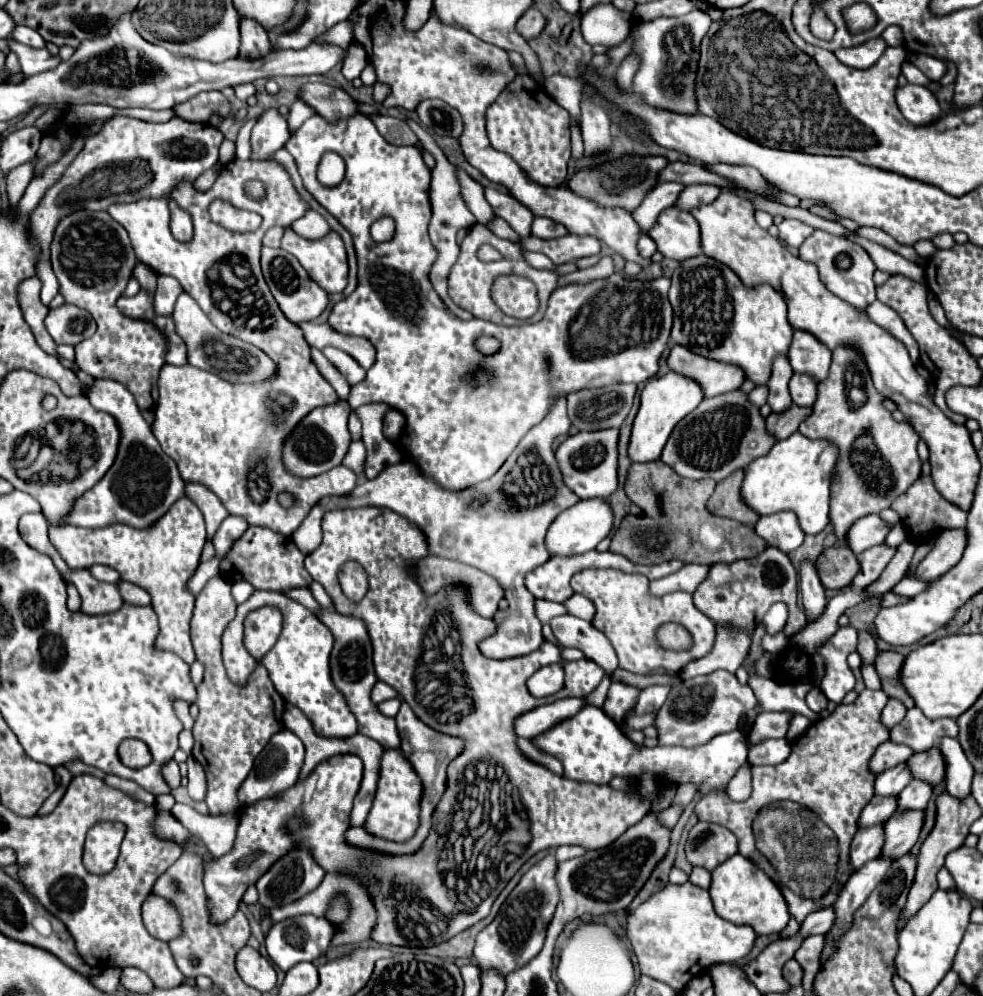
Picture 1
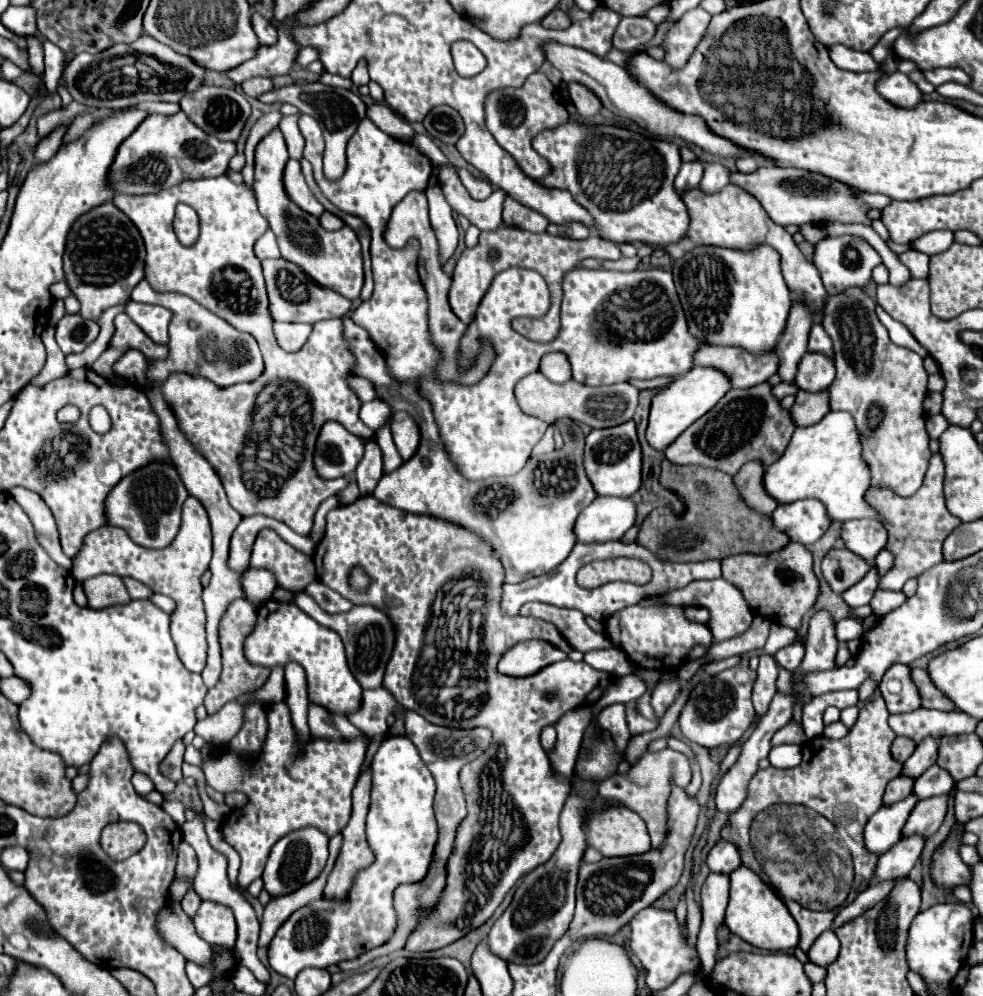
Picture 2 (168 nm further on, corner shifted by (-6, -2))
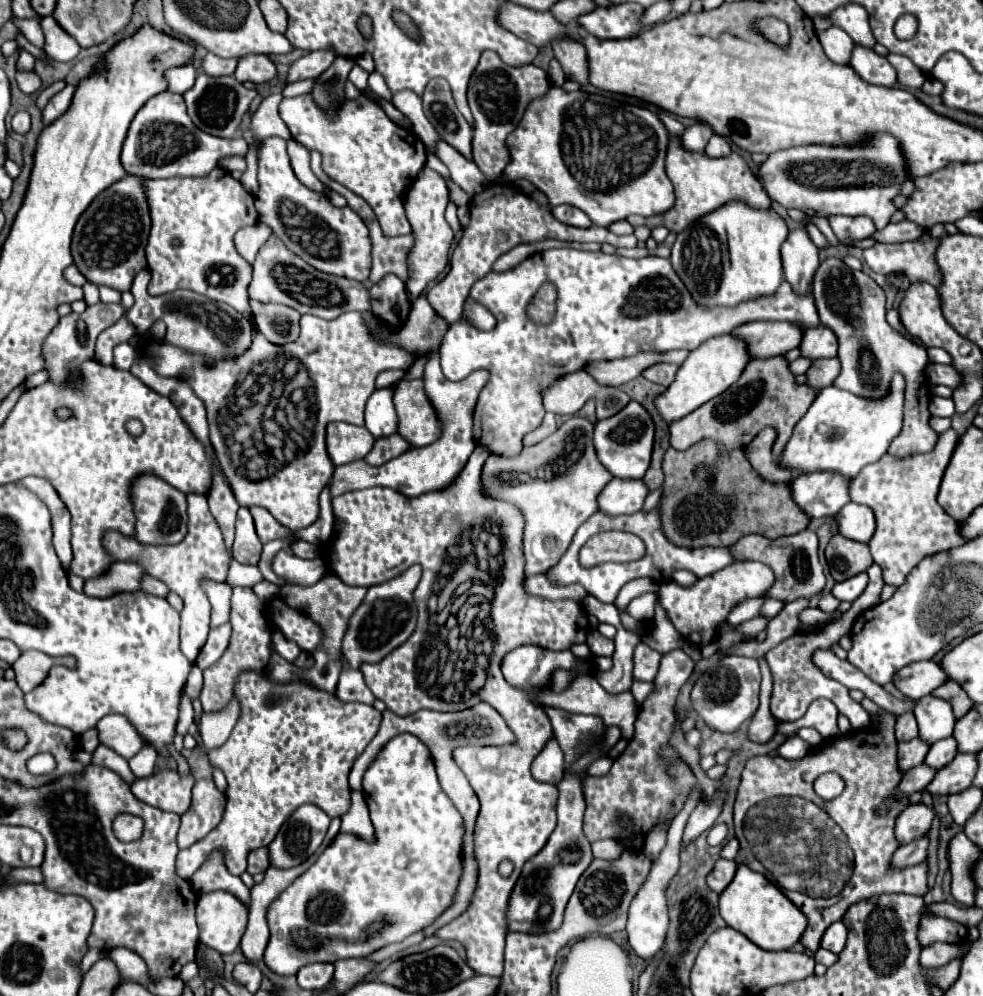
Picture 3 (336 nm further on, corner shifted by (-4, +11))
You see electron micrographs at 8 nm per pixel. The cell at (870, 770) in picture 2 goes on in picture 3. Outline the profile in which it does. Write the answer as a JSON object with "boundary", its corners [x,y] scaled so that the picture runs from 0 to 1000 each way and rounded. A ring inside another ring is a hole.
{"boundary":[[[895,717],[891,721],[893,721],[891,731],[871,733],[863,739],[857,737],[848,743],[840,743],[840,747],[826,751],[814,763],[800,763],[796,759],[785,759],[785,757],[765,759],[757,769],[755,785],[753,785],[751,795],[749,795],[747,837],[753,845],[753,855],[749,859],[751,867],[765,867],[765,863],[767,863],[767,857],[765,857],[763,849],[759,847],[757,837],[755,837],[755,823],[757,823],[763,809],[767,809],[769,805],[775,805],[779,801],[785,801],[785,799],[814,799],[814,801],[826,803],[836,813],[840,813],[842,819],[863,839],[865,851],[869,853],[869,878],[867,878],[863,890],[850,902],[840,902],[840,904],[838,902],[824,902],[824,900],[814,898],[814,896],[798,894],[798,898],[822,922],[822,930],[820,930],[820,936],[816,938],[814,946],[818,948],[818,952],[822,952],[826,956],[832,954],[838,934],[846,926],[855,924],[861,918],[863,910],[867,910],[869,906],[875,906],[875,904],[881,904],[885,900],[893,900],[899,896],[920,896],[920,898],[940,900],[944,894],[944,890],[942,890],[942,865],[938,865],[934,869],[920,871],[920,873],[907,873],[905,871],[905,861],[907,861],[909,853],[914,851],[914,845],[909,841],[909,823],[924,809],[924,805],[918,803],[918,807],[914,807],[903,819],[891,817],[897,803],[901,799],[905,799],[905,795],[909,795],[909,791],[914,789],[914,785],[918,781],[918,777],[914,775],[914,765],[911,765],[911,757],[914,757],[914,745],[909,741],[909,723],[911,721],[907,717]],[[844,773],[852,775],[859,781],[861,791],[852,801],[838,803],[828,795],[826,787],[828,787],[832,777],[844,775]]]}

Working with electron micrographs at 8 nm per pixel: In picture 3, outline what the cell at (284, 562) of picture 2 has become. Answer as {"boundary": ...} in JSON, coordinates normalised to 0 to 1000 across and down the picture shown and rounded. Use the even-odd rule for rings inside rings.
{"boundary":[[[256,508],[254,514],[256,514],[260,534],[262,534],[262,540],[267,546],[277,544],[277,542],[295,542],[295,548],[297,548],[301,544],[299,534],[295,534],[293,530],[287,530],[287,526],[283,526],[283,522],[271,510]]]}

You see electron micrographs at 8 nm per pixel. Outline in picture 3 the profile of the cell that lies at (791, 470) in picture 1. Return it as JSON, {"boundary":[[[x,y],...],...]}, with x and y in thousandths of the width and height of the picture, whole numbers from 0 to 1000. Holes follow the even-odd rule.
{"boundary":[[[911,376],[907,382],[905,398],[897,402],[879,402],[861,392],[842,388],[830,398],[824,412],[808,428],[806,440],[791,458],[791,468],[812,476],[852,474],[867,482],[881,466],[895,462],[901,456],[907,440],[916,434],[918,402],[920,380],[916,376]]]}

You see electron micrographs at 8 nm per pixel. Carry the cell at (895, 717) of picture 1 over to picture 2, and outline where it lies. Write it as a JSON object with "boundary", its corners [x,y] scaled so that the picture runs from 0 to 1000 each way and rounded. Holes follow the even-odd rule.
{"boundary":[[[909,668],[899,678],[899,684],[895,684],[895,696],[905,716],[930,714],[938,708],[934,690],[926,682],[926,674],[924,668]]]}

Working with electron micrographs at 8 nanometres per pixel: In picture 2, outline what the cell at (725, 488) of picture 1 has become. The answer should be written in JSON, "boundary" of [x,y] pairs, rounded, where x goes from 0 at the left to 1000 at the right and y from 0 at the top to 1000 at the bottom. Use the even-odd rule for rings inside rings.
{"boundary":[[[773,463],[759,465],[747,477],[747,485],[753,491],[757,503],[773,515],[783,517],[791,509],[791,503],[787,503],[787,499],[783,499],[777,491],[777,467]]]}

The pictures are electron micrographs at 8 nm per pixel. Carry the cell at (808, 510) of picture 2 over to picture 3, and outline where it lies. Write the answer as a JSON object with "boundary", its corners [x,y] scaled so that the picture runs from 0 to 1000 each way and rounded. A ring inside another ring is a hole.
{"boundary":[[[828,474],[820,478],[810,478],[804,484],[806,502],[824,520],[850,518],[852,512],[865,504],[863,488],[865,484],[848,474]]]}

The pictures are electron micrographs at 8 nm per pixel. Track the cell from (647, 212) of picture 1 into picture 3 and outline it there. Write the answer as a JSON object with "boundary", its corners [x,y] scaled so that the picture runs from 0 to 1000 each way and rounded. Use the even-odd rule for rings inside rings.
{"boundary":[[[718,124],[702,127],[702,129],[698,129],[698,133],[692,139],[694,149],[700,151],[700,153],[716,153],[716,149],[718,149],[724,135],[726,135],[724,129],[718,127]]]}

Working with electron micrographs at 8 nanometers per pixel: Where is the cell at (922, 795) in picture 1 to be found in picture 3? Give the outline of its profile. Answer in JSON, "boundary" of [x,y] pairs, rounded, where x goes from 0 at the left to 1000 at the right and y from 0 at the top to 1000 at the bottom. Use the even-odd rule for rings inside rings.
{"boundary":[[[960,741],[960,743],[954,743],[952,747],[946,749],[946,755],[942,757],[942,767],[950,773],[956,773],[958,769],[966,767],[973,759],[973,743],[970,741]]]}

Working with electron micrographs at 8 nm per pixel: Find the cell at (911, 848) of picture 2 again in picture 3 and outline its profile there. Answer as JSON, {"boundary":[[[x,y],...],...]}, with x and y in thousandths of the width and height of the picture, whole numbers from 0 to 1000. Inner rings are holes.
{"boundary":[[[924,807],[916,819],[911,821],[911,843],[914,847],[926,847],[926,843],[934,843],[946,833],[950,821],[950,813],[940,807]]]}

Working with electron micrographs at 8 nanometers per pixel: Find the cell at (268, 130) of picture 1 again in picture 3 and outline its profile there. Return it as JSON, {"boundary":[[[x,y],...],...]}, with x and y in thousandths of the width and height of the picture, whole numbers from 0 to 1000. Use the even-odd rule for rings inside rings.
{"boundary":[[[275,137],[267,141],[262,149],[262,183],[264,191],[260,193],[260,211],[264,215],[264,221],[273,225],[281,237],[285,237],[291,249],[295,249],[299,255],[303,255],[326,273],[350,277],[364,283],[370,283],[374,279],[374,229],[370,227],[366,217],[354,207],[340,209],[332,197],[315,193],[309,185],[303,183],[293,161],[289,139]]]}

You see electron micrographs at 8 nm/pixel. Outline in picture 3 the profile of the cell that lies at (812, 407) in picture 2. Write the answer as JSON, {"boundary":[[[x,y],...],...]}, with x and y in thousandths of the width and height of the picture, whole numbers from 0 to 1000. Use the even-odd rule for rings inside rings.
{"boundary":[[[850,359],[830,361],[820,373],[820,388],[834,394],[834,392],[846,388],[852,376],[855,376],[855,363]]]}

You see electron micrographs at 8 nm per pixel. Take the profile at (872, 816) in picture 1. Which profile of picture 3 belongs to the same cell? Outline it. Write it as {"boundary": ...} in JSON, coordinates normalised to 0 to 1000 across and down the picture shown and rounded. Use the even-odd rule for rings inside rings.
{"boundary":[[[930,741],[926,745],[916,745],[914,747],[914,773],[924,775],[926,771],[938,767],[942,757],[944,757],[944,749],[936,741]]]}

